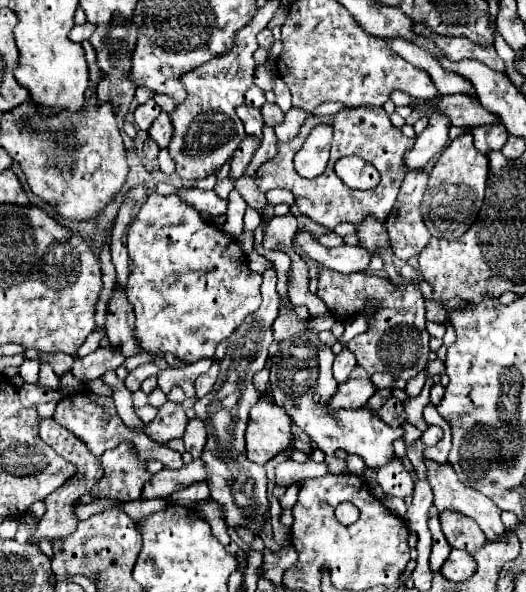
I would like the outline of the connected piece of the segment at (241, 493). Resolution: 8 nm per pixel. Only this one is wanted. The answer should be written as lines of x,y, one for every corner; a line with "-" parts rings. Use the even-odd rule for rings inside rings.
266,270
262,282
262,304
256,312
252,312
242,326
234,330
234,334
228,338
228,350
224,360
220,362
220,374
204,398
200,398
194,406
196,416
202,418
202,422
208,426
208,442
200,456
200,460
208,468
208,488
210,496
224,508
224,520
230,528
250,528
254,532
254,538
262,532
266,524
266,512
270,508
270,502
266,498
266,470
264,466
258,466
246,458
246,446
244,446
244,432
248,424
250,408
256,404
256,398
260,398
260,392
254,388
252,378
256,372
264,368
264,362
268,358
268,346
274,342
272,338
272,322
276,320
276,314
280,312
280,296
276,292
276,270

